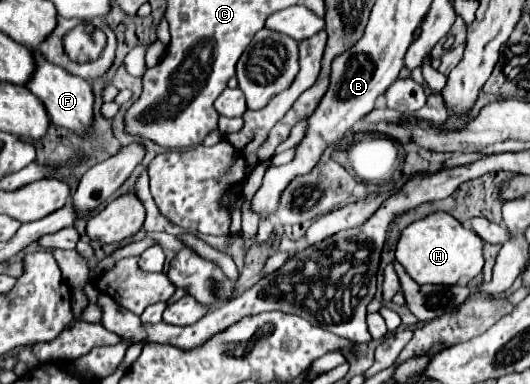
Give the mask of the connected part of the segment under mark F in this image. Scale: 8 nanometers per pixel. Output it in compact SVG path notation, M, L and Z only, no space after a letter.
M37 48L33 52L35 52L35 64L37 66L35 66L35 74L31 76L31 82L25 88L31 90L43 102L43 106L45 106L53 124L69 128L77 134L83 134L83 130L93 120L93 92L91 92L89 82L79 78L79 76L69 74L61 66L55 66L51 62L47 62L43 58L43 54L37 52Z

